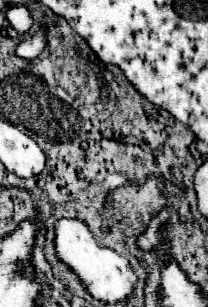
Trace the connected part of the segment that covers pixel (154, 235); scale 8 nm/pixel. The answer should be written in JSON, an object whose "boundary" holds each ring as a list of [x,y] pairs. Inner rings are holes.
{"boundary":[[[164,208],[156,218],[150,220],[148,232],[138,238],[138,246],[140,246],[142,250],[152,250],[152,248],[156,248],[156,246],[160,244],[160,226],[162,226],[166,220],[168,220],[166,208]]]}

